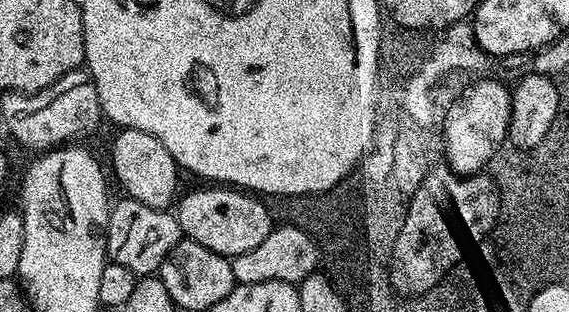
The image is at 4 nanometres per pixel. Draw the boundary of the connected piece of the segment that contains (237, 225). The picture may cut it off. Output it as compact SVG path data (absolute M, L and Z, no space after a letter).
M203 186L191 192L177 204L179 225L184 237L196 240L217 254L234 258L261 246L273 227L273 217L267 206L254 202L251 194L231 186Z

